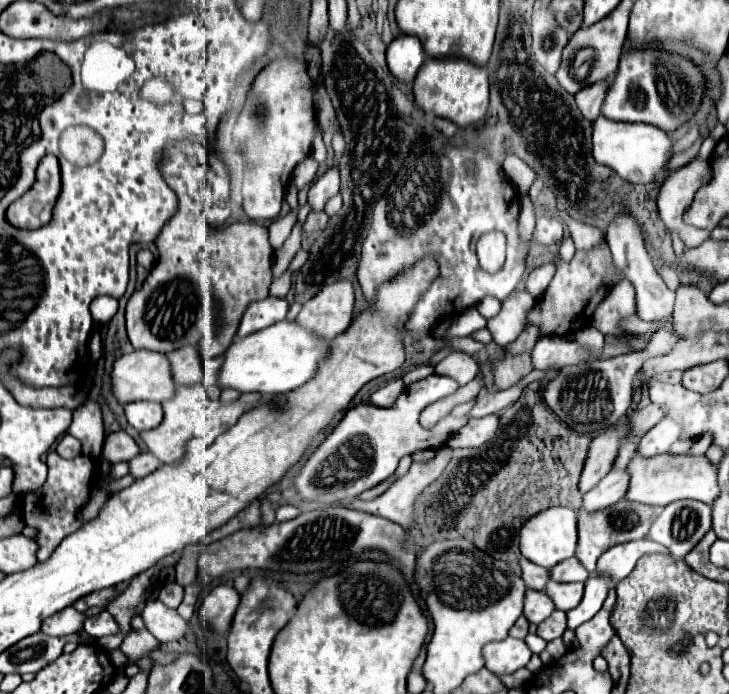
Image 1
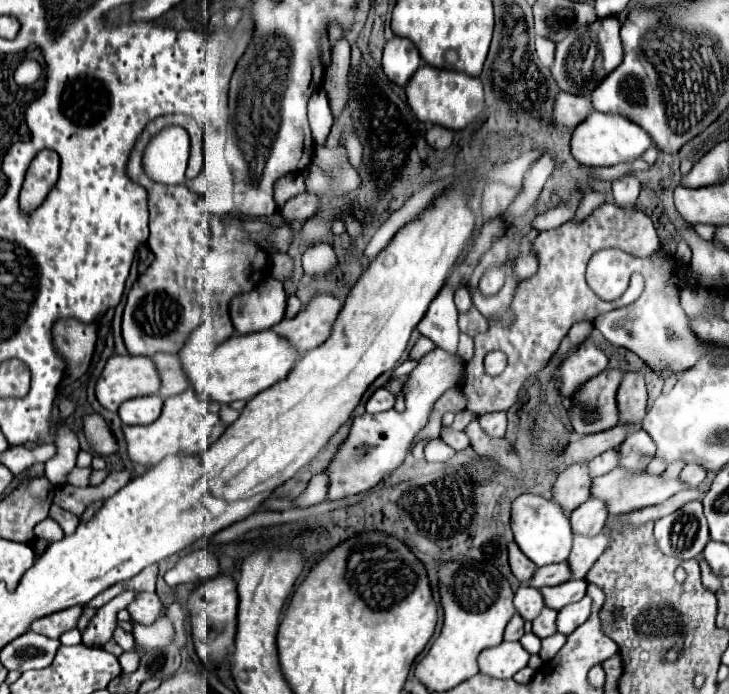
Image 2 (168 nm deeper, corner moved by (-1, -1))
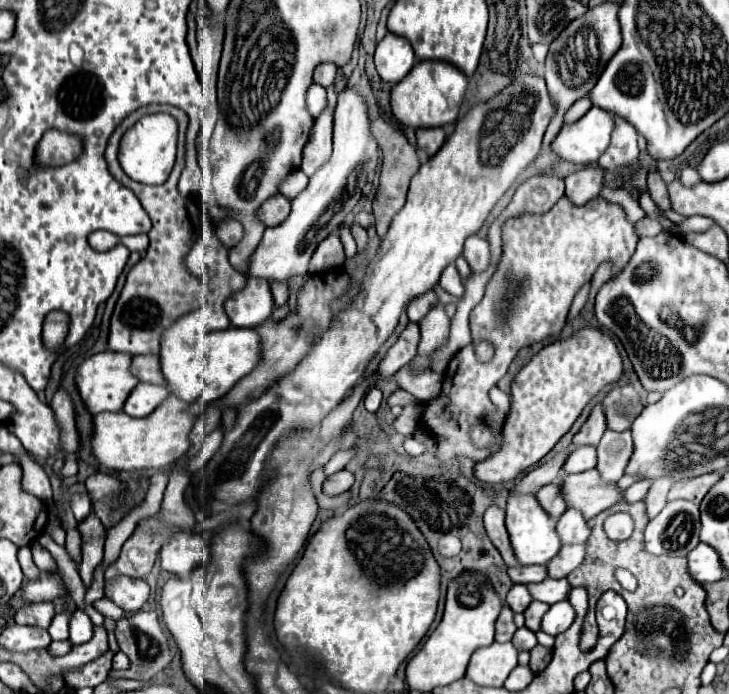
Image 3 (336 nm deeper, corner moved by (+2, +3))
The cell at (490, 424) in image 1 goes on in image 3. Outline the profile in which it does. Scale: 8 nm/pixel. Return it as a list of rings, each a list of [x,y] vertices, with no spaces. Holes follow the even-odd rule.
[[[494,386],[494,388],[490,390],[490,400],[498,406],[498,416],[496,416],[496,420],[504,422],[504,418],[506,418],[506,414],[508,414],[508,408],[510,408],[510,396],[508,396],[506,392],[502,392],[498,386]]]

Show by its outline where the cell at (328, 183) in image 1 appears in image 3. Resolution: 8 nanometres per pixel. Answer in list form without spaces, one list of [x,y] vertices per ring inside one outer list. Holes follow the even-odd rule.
[[[282,194],[272,196],[270,200],[266,200],[266,204],[262,204],[258,208],[258,220],[266,228],[282,224],[282,220],[286,220],[288,214],[290,214],[290,200],[286,196],[282,196]]]

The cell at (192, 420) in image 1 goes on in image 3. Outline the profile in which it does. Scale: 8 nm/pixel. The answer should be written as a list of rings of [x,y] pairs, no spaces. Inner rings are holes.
[[[170,394],[150,416],[132,418],[126,412],[102,412],[94,416],[94,432],[90,438],[92,454],[96,462],[110,472],[134,472],[134,470],[160,470],[172,466],[180,460],[190,448],[190,428],[194,416],[184,410],[188,404],[182,404],[174,394]]]

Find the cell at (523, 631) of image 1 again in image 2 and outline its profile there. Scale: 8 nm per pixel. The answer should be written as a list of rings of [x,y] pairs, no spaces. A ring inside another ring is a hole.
[[[515,614],[511,618],[511,622],[507,624],[507,628],[505,628],[505,640],[519,640],[525,634],[523,624],[525,624],[525,620],[519,614]]]

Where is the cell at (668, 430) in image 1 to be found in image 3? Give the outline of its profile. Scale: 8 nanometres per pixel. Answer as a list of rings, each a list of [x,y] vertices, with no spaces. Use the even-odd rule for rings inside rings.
[[[606,430],[600,444],[598,444],[598,464],[596,470],[602,480],[606,482],[616,482],[624,474],[626,460],[630,458],[632,452],[632,436],[630,430],[626,432],[614,432]]]

